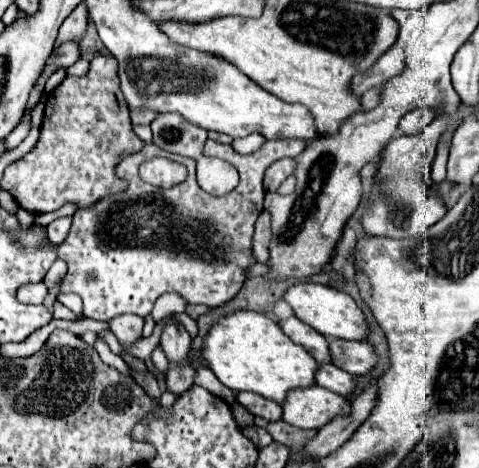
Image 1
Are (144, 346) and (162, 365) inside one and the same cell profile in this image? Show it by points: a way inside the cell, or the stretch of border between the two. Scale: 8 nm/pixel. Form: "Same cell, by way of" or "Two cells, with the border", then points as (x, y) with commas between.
Two cells, with the border (152, 354), (151, 360), (153, 366), (156, 368), (157, 373)

